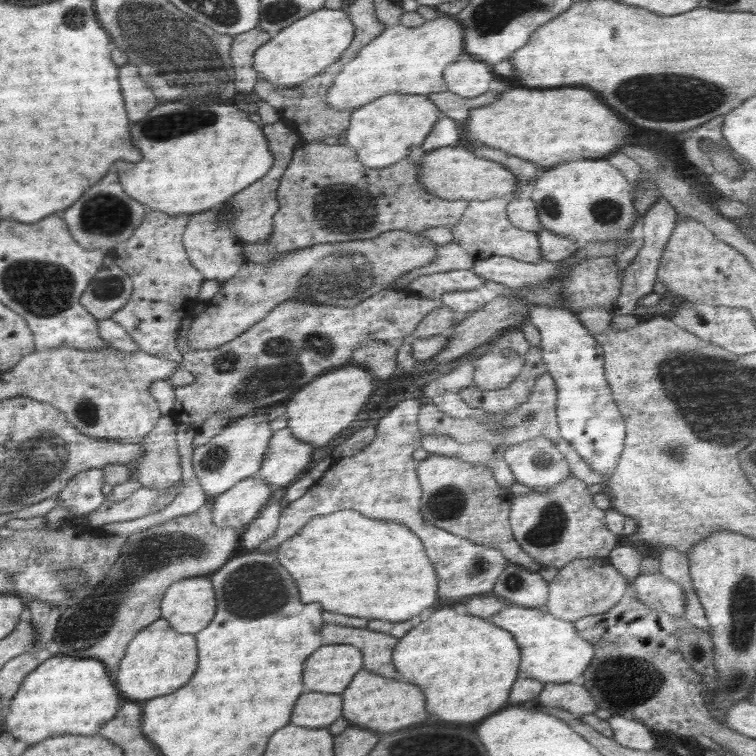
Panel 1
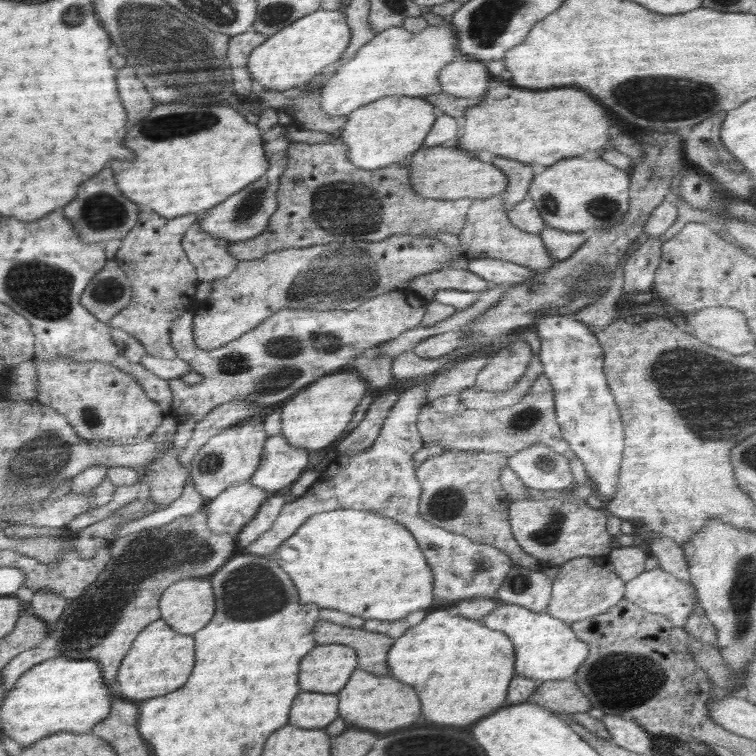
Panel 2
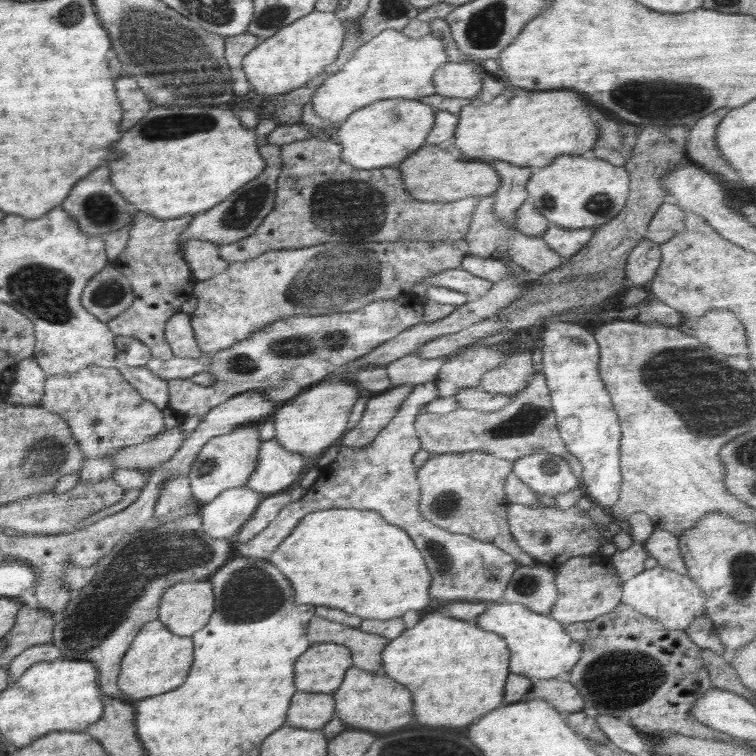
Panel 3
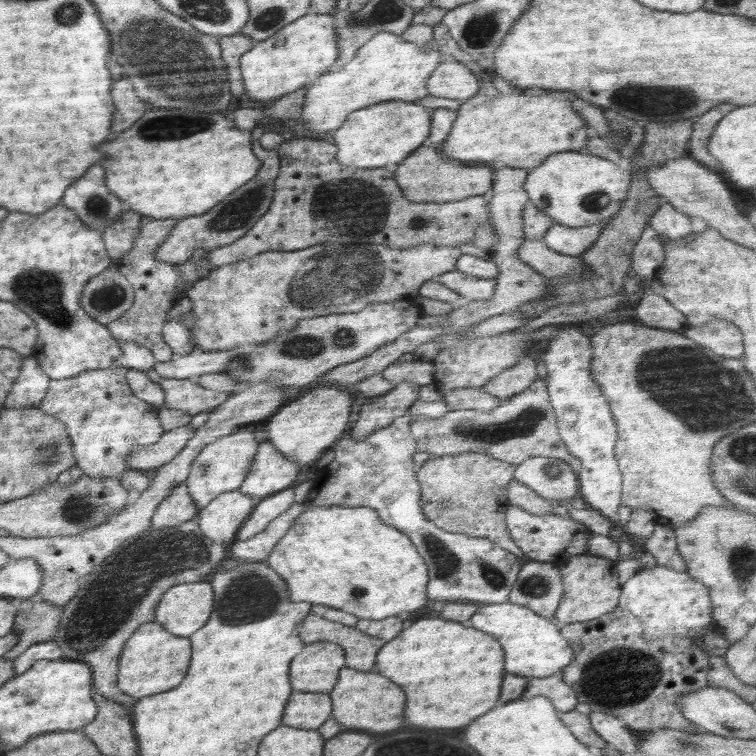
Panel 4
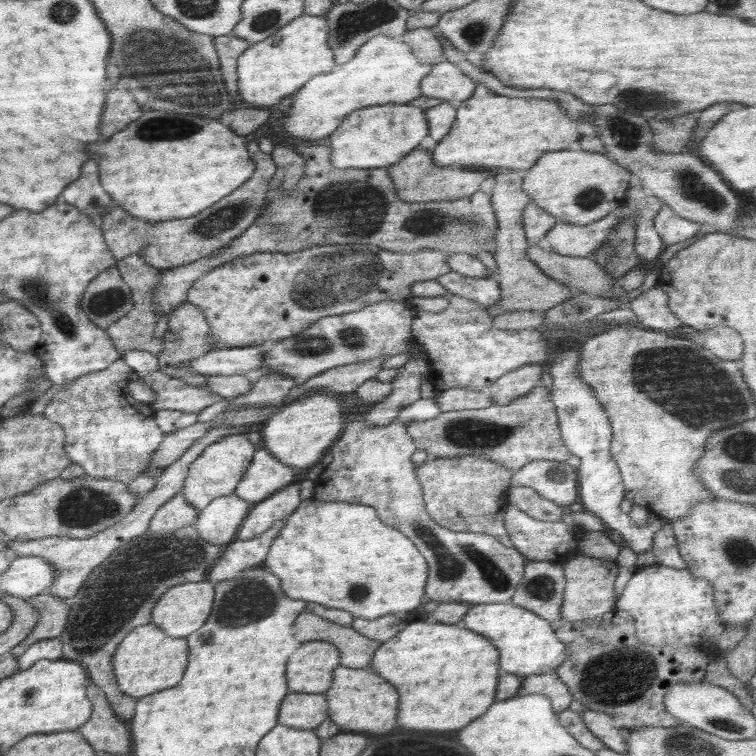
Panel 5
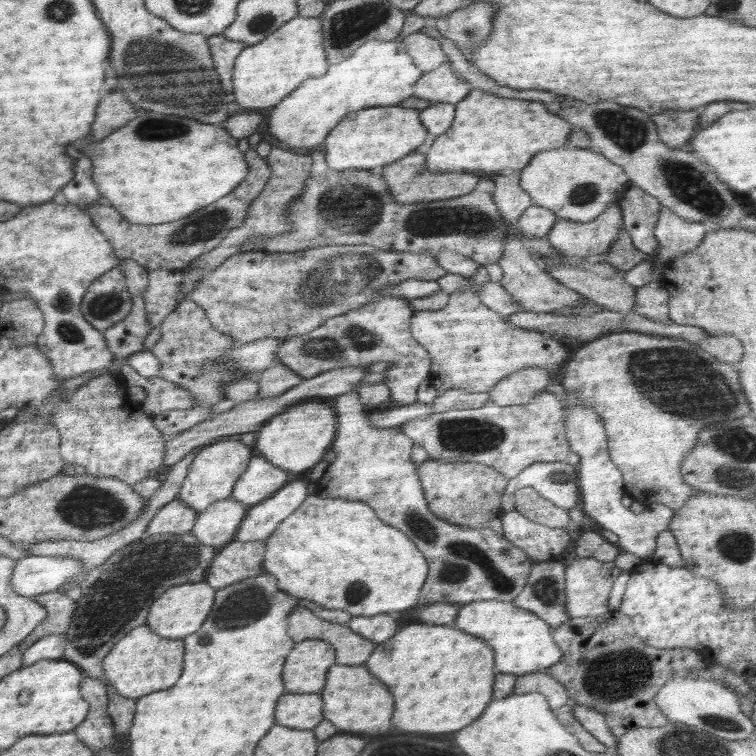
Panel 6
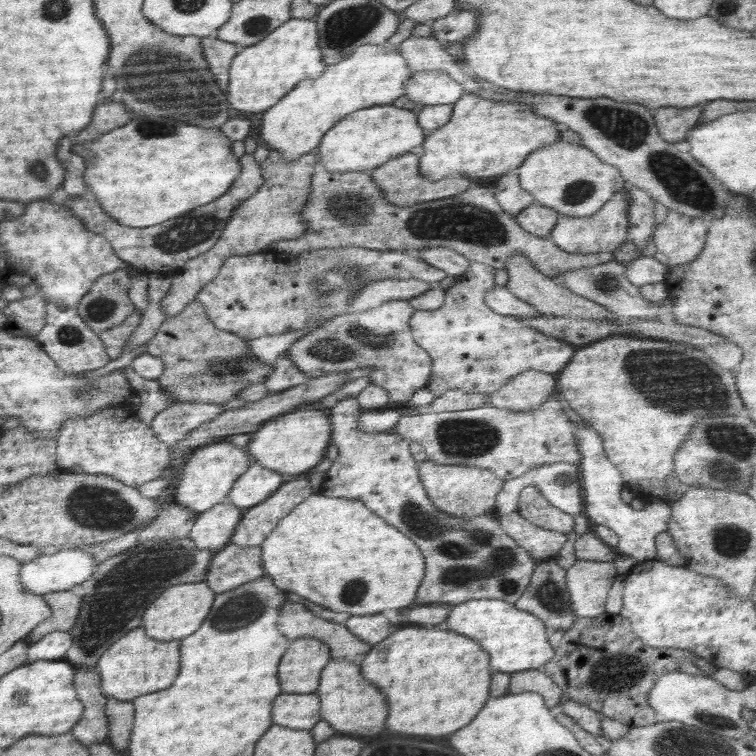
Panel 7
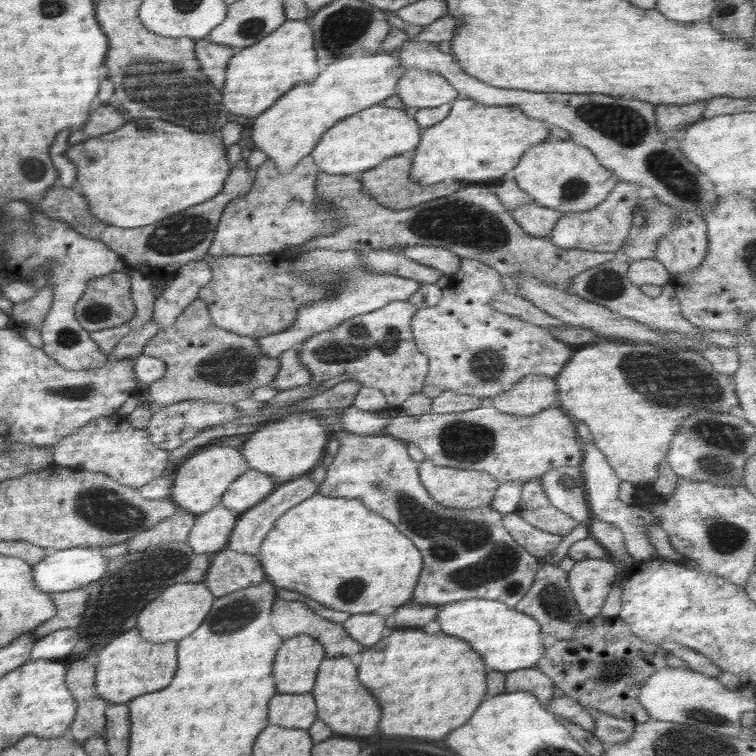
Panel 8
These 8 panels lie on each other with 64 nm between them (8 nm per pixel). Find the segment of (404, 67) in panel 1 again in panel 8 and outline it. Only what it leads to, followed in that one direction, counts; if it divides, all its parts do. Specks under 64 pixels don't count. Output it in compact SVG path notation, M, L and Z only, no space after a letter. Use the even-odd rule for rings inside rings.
M361 48L350 56L338 57L334 63L326 65L315 80L299 83L286 92L271 108L258 115L250 128L250 142L254 150L258 149L266 153L267 160L271 160L279 172L282 174L290 172L299 160L311 154L324 132L327 132L339 120L370 106L382 104L390 96L396 95L396 84L405 72L396 51L367 52L365 48Z

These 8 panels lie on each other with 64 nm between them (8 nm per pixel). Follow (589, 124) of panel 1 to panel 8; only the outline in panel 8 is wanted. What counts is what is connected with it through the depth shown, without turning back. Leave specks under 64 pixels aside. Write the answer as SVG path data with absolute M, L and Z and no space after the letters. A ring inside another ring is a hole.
M456 99L452 104L450 114L430 128L422 131L422 138L413 153L413 161L409 179L420 184L436 184L446 179L466 180L470 184L496 178L505 178L517 162L522 158L524 152L538 146L550 139L550 128L552 124L542 120L530 119L522 113L522 109L516 106L487 106L476 103L472 99Z

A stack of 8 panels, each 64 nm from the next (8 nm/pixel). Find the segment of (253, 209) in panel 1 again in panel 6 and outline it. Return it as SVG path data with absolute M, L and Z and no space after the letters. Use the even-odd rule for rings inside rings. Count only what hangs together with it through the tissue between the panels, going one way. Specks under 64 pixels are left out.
M248 149L244 160L249 166L249 173L245 179L226 196L219 198L213 204L200 209L190 216L162 224L132 224L128 222L116 209L108 204L104 206L88 206L83 212L90 216L94 225L103 233L114 246L115 255L121 261L131 258L144 268L150 270L169 270L184 268L191 260L202 253L216 248L225 238L232 227L237 227L248 216L250 204L262 192L264 185L270 178L270 169L265 158L259 157L256 149Z

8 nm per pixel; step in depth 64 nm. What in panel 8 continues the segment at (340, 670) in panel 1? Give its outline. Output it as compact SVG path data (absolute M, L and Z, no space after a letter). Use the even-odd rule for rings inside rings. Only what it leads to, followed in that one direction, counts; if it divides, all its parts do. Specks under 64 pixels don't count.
M298 635L283 640L272 663L272 678L280 695L311 693L320 663L326 658L323 644L310 635Z

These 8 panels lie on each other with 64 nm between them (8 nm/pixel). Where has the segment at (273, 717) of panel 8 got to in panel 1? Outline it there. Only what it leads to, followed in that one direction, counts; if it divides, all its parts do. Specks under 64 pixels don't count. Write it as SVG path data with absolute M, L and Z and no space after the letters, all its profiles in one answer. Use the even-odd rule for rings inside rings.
M320 692L302 694L296 700L292 712L292 724L304 728L327 728L342 717L342 695L326 695Z

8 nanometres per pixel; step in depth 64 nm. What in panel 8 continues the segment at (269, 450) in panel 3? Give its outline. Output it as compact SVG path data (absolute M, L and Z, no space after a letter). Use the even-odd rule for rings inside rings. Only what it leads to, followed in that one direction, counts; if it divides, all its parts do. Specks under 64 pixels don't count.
M248 469L239 476L224 492L221 505L238 513L244 513L276 488L269 474Z

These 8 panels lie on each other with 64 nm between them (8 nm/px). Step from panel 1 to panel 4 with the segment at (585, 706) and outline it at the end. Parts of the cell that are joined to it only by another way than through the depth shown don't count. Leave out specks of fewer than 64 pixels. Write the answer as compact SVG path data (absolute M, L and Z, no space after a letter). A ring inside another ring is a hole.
M561 673L544 678L529 677L528 688L519 698L528 700L535 696L549 698L553 707L560 713L574 709L578 703L576 693L563 681Z

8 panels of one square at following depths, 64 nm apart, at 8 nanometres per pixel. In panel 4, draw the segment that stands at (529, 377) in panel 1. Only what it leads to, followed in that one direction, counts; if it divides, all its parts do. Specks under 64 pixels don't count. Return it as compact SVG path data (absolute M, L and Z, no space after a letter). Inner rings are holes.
M461 388L443 395L451 410L464 409L483 411L500 406L503 401L488 394L483 388Z

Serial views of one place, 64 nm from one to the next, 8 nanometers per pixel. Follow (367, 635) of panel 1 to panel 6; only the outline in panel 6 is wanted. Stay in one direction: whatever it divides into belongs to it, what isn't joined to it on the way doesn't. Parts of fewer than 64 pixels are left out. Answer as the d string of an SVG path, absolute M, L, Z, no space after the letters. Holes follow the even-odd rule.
M300 606L295 608L292 616L288 616L287 633L296 643L318 639L331 644L335 649L335 664L364 665L377 645L350 630L346 623L320 619Z

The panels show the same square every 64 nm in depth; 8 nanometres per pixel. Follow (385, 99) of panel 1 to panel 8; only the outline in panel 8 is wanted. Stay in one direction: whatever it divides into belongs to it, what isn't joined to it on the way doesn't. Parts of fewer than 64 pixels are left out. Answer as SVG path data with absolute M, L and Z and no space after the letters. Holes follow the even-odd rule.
M376 104L339 120L327 132L324 132L322 139L312 149L311 157L318 170L326 174L357 174L378 166L384 160L393 156L400 156L406 153L413 153L422 138L422 130L418 126L412 113L396 108L388 108L384 104Z

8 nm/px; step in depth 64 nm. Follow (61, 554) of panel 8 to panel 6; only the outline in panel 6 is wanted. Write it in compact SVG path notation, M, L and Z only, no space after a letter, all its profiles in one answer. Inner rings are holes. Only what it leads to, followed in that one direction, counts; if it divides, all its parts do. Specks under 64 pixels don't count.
M28 556L16 562L11 588L22 596L33 597L62 589L82 573L82 564L72 556Z

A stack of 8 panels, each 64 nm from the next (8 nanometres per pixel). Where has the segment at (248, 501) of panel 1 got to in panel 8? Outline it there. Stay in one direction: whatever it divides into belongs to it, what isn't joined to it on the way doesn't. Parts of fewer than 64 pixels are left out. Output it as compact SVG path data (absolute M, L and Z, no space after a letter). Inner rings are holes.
M219 503L212 510L197 515L186 540L187 544L196 555L214 555L226 548L239 518L240 513Z

